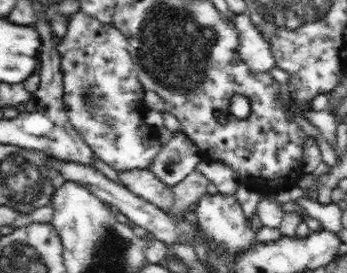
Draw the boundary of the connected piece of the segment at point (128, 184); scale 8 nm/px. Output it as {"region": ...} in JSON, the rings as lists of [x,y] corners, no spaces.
{"region":[[[148,169],[118,172],[119,181],[135,195],[151,202],[164,212],[170,213],[174,193]]]}

